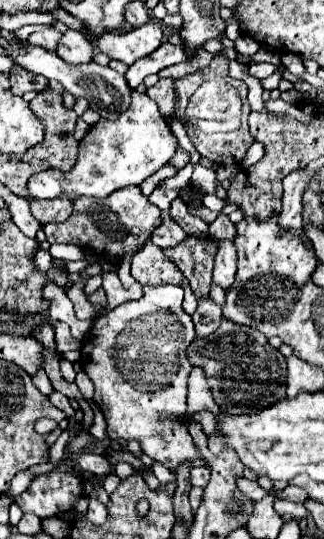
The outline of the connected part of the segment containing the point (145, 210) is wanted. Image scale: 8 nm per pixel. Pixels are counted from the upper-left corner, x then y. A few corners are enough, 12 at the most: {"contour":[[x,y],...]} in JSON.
{"contour":[[139,185],[75,199],[49,243],[123,259],[163,223]]}

